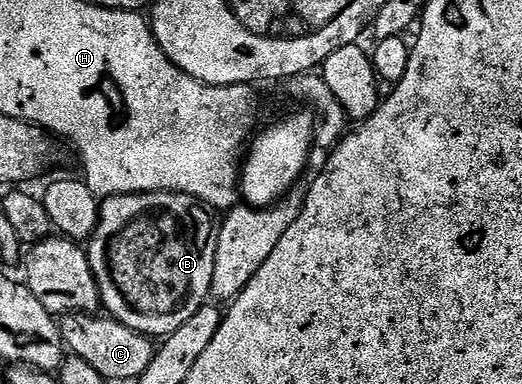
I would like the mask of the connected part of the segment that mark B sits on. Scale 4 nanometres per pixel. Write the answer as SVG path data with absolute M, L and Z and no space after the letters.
M132 192L126 196L106 196L100 201L100 206L101 213L97 219L97 225L93 235L87 241L87 255L93 277L97 283L97 289L101 295L101 308L123 326L136 332L142 332L147 337L164 338L170 336L175 330L179 330L179 326L183 326L183 322L187 322L187 318L191 318L191 314L195 314L210 299L211 274L215 274L218 230L215 220L213 224L214 213L194 196L179 194L178 192Z

